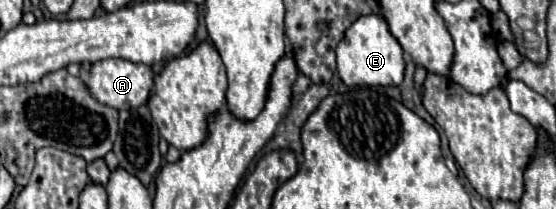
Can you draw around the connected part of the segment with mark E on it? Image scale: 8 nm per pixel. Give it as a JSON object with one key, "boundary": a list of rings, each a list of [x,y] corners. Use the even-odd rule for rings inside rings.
{"boundary":[[[361,16],[345,32],[345,38],[337,46],[337,72],[347,86],[399,86],[403,82],[403,50],[391,36],[383,16]]]}

